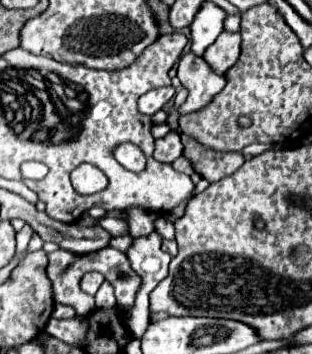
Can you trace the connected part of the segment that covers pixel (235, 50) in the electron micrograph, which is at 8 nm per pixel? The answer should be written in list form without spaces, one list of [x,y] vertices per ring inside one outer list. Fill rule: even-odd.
[[[223,30],[217,40],[205,50],[203,58],[209,62],[209,66],[213,66],[213,70],[217,70],[217,74],[225,74],[229,70],[229,66],[233,66],[239,58],[239,48],[241,46],[241,36],[239,32],[227,32]]]

